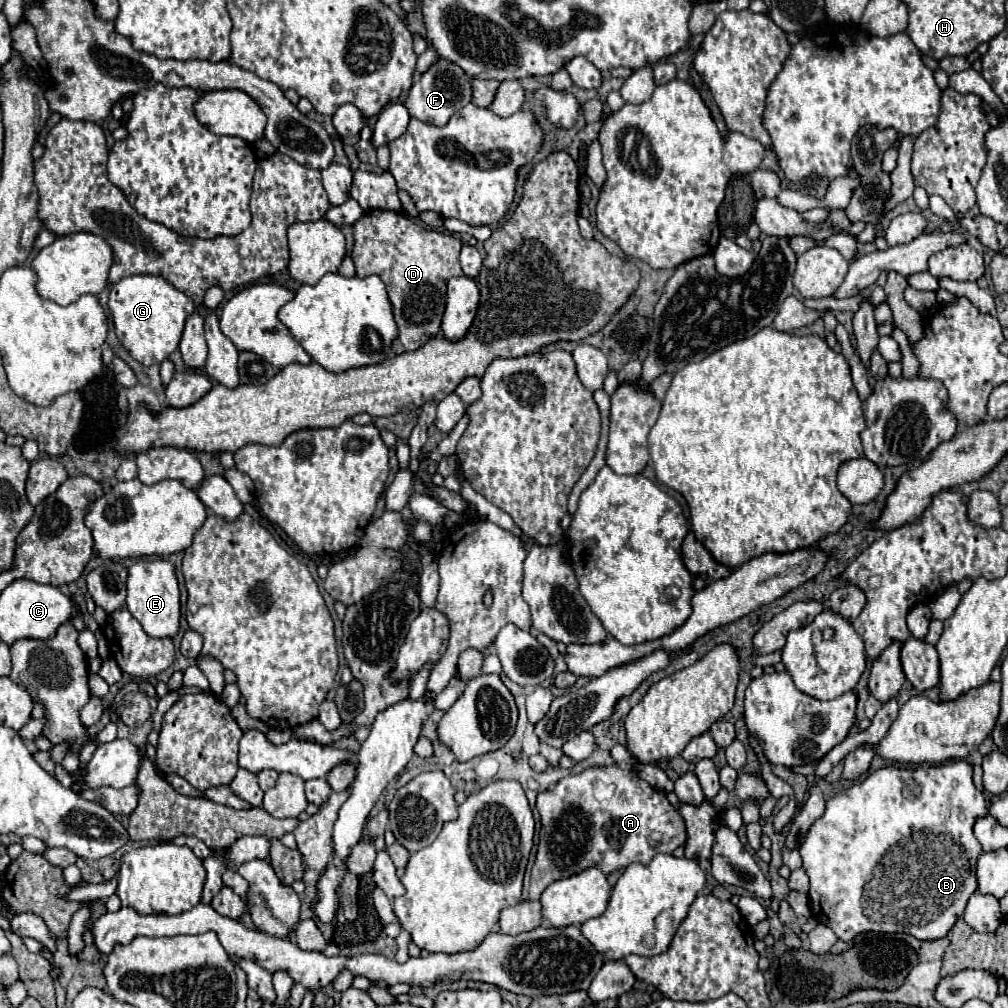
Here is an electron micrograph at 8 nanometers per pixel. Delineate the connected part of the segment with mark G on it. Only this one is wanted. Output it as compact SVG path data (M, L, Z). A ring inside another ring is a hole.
M159 275L123 277L119 283L111 285L107 305L117 339L131 353L131 357L143 365L161 363L179 347L185 319L195 311L193 301Z

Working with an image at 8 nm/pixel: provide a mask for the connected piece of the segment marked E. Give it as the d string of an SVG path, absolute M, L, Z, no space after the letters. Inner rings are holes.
M141 559L129 567L127 577L127 609L143 625L149 637L175 637L179 631L179 587L175 577L175 567L165 559Z

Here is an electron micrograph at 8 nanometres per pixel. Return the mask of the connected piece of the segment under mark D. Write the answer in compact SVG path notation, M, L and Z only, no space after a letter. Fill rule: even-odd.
M371 209L353 225L355 245L351 259L357 277L377 275L383 279L399 335L393 341L393 353L415 351L441 329L445 311L445 287L451 277L463 275L459 265L461 241L421 227L399 211Z

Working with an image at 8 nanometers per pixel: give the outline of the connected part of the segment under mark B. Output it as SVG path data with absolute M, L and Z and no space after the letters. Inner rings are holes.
M961 759L961 761L951 761L951 763L941 763L939 765L925 765L925 767L915 767L915 769L899 769L899 767L885 767L879 769L875 773L871 773L863 783L855 783L853 787L849 787L847 791L835 795L833 799L827 801L827 809L825 813L811 825L809 835L805 837L803 845L799 847L799 853L803 857L803 867L811 879L811 889L809 889L809 905L811 905L811 913L813 917L831 927L833 933L843 939L843 941L851 941L855 935L863 933L863 931L875 931L875 933L911 933L917 939L929 941L929 939L941 939L945 937L951 927L955 925L955 921L963 915L965 905L969 901L969 897L977 891L977 877L975 877L975 863L981 849L981 843L975 839L973 835L973 825L977 819L985 817L989 813L987 801L983 797L981 791L975 789L973 779L971 779L973 767ZM879 865L879 881L873 881L875 877L875 867Z

